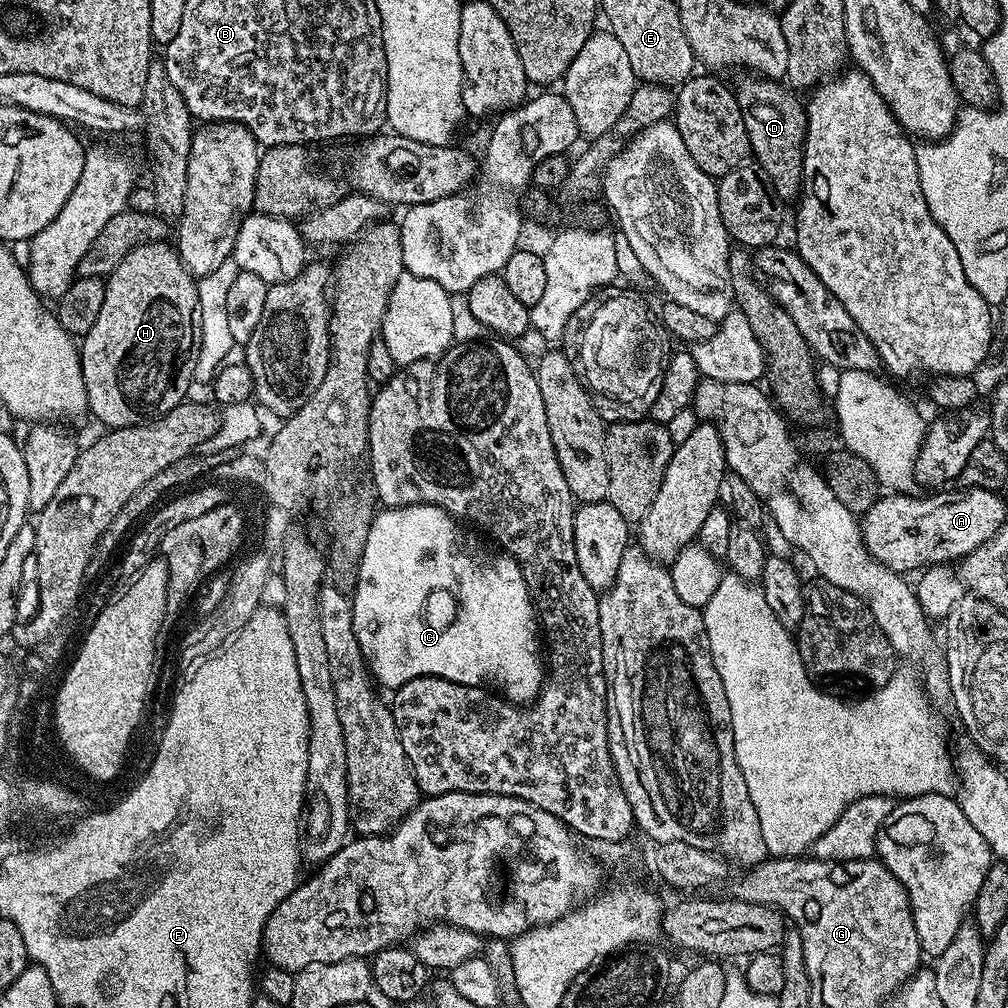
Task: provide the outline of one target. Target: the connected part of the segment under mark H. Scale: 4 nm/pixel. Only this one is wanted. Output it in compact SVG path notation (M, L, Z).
M157 242L154 244L143 244L134 250L130 250L130 254L126 254L126 258L122 258L122 262L114 269L111 276L107 277L104 289L106 290L106 298L102 302L102 310L98 314L94 326L90 326L90 330L79 341L80 349L80 365L82 366L82 378L86 386L86 398L88 399L88 412L96 415L105 425L105 429L113 430L116 428L133 428L139 424L147 424L153 420L159 420L161 416L165 416L170 410L177 408L179 404L185 403L188 387L193 387L192 379L192 363L194 353L197 351L198 341L201 334L202 313L200 309L199 290L197 281L194 279L188 267L180 260L180 254L175 247L168 242Z

